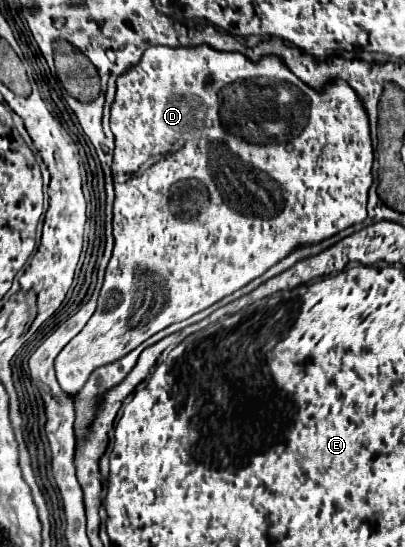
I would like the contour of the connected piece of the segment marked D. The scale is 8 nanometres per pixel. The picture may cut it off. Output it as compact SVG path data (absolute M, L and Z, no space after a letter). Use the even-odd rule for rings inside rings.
M208 44L190 46L190 48L170 48L170 46L150 46L142 60L134 66L130 66L118 80L116 80L116 98L112 102L112 116L110 116L110 128L116 138L114 148L114 164L112 164L112 178L114 178L114 252L106 268L104 284L98 296L98 308L94 316L88 320L88 324L62 348L62 352L56 356L56 378L64 392L76 394L82 390L88 376L100 368L106 366L122 356L126 356L130 350L140 346L144 340L148 340L152 334L164 330L166 326L174 322L182 322L190 318L192 314L216 304L224 296L240 290L254 278L262 276L268 268L272 268L276 262L292 254L296 248L306 244L318 244L340 230L360 224L366 220L366 202L368 202L368 190L372 186L372 164L374 164L374 148L370 140L370 126L368 126L368 112L364 110L364 102L358 98L356 90L348 86L344 80L332 80L324 86L324 90L312 90L306 82L296 78L286 62L276 56L268 54L262 56L258 62L252 62L240 52L220 52L214 50ZM220 120L230 128L232 134L242 136L246 142L252 142L254 146L268 148L268 166L264 170L208 170L208 150L216 138L220 138Z

